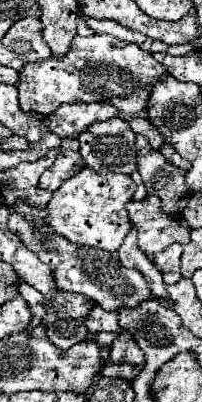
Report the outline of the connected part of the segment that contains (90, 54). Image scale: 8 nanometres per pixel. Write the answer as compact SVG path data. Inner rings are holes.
M75 36L71 42L69 52L63 58L55 58L51 56L49 60L41 60L41 62L33 62L29 66L25 66L19 72L19 104L21 110L29 112L39 112L39 114L51 114L59 104L71 104L71 102L111 102L111 106L115 106L121 114L125 116L135 116L147 110L147 102L151 96L151 86L161 80L161 76L167 74L167 68L163 64L159 64L149 52L141 50L135 44L125 44L113 36L89 36L89 38L81 38Z

